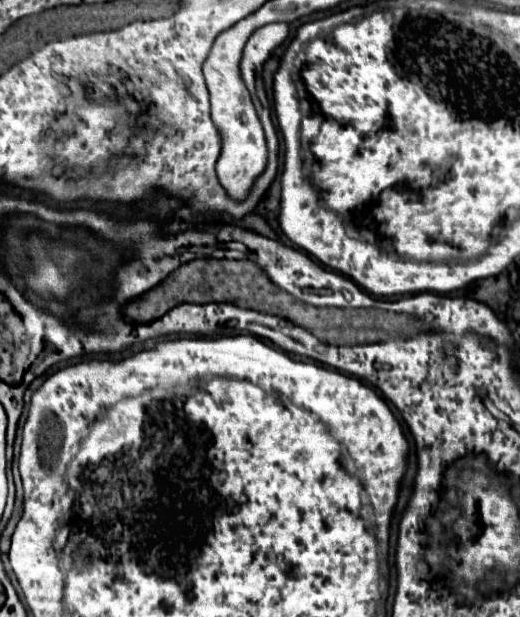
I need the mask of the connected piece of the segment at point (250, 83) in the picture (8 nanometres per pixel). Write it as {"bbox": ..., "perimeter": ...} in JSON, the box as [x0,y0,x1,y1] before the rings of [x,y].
{"bbox":[239,23,289,153],"perimeter":[[[269,23],[263,25],[259,29],[255,29],[255,33],[251,33],[247,47],[243,51],[243,61],[239,65],[241,69],[241,77],[251,93],[255,111],[259,115],[259,121],[263,125],[265,131],[265,139],[267,139],[267,147],[271,147],[271,153],[279,151],[279,141],[277,141],[277,131],[273,127],[271,121],[271,109],[269,109],[269,101],[265,95],[265,89],[261,87],[261,67],[267,61],[267,57],[271,55],[271,51],[281,45],[289,35],[289,25],[287,23]]]}

